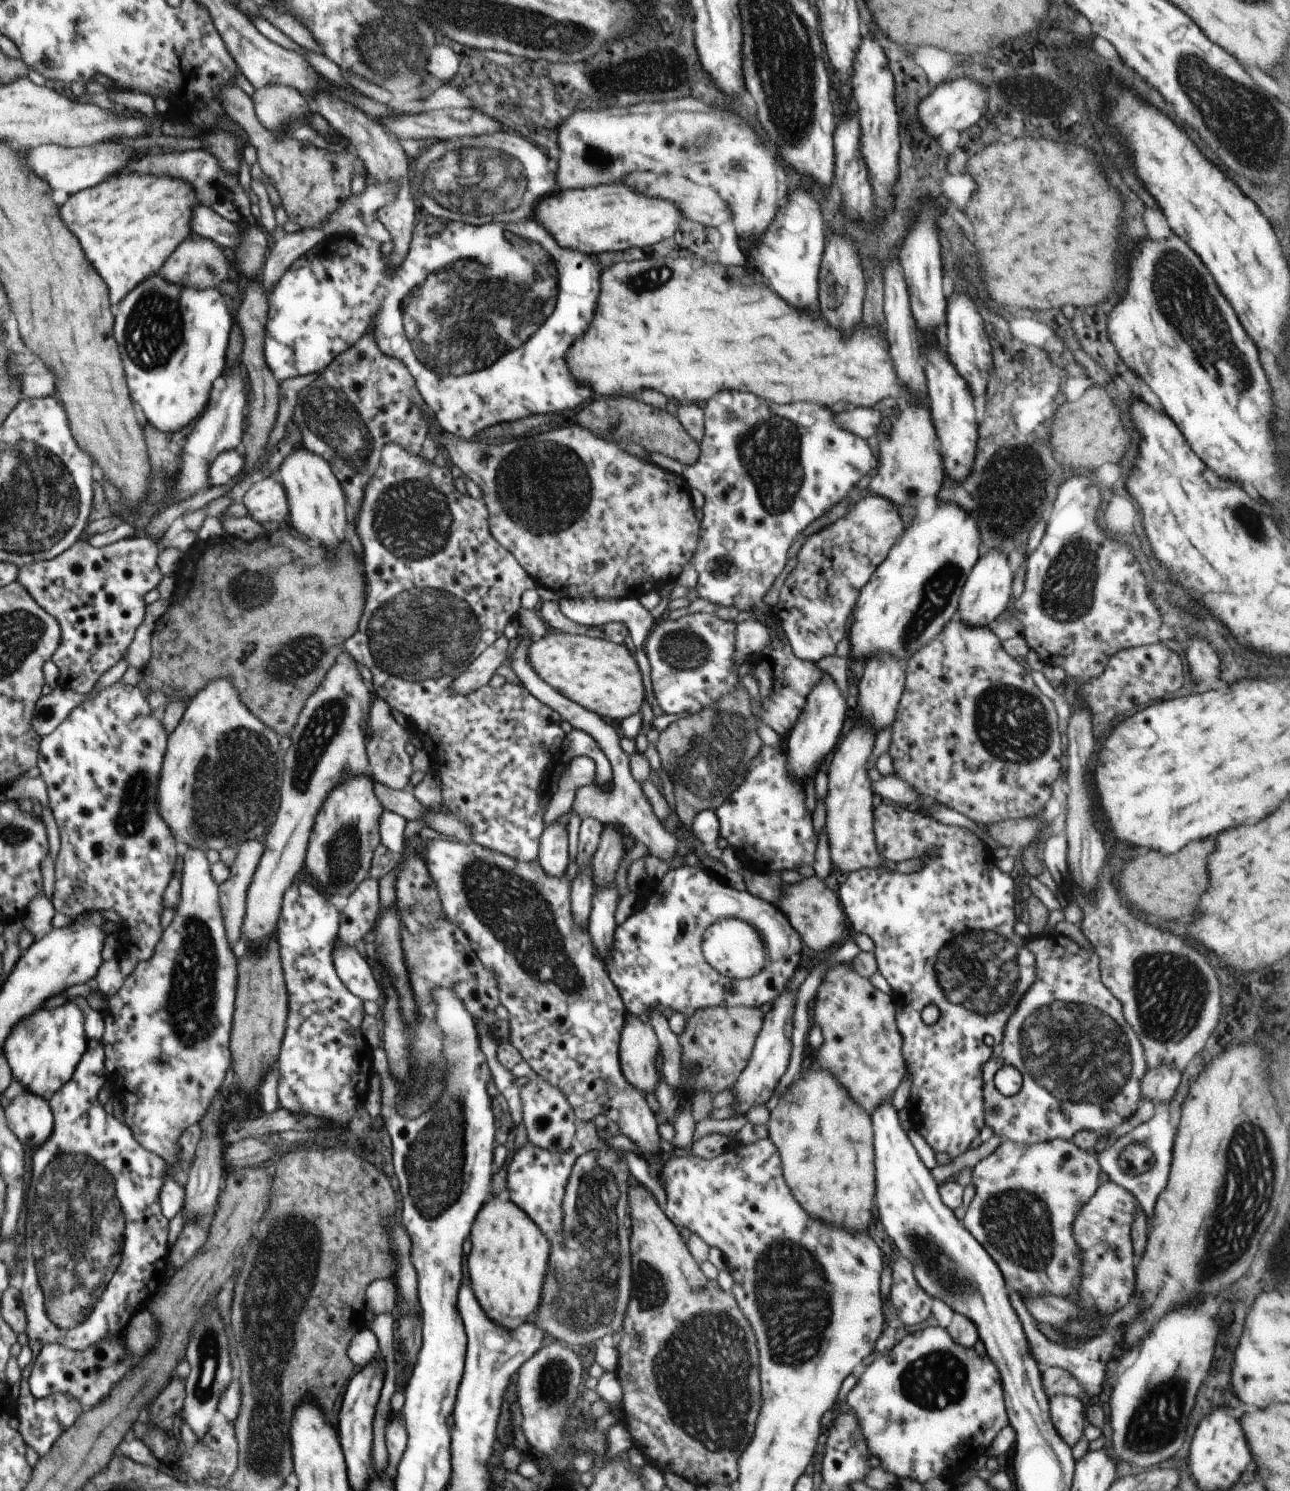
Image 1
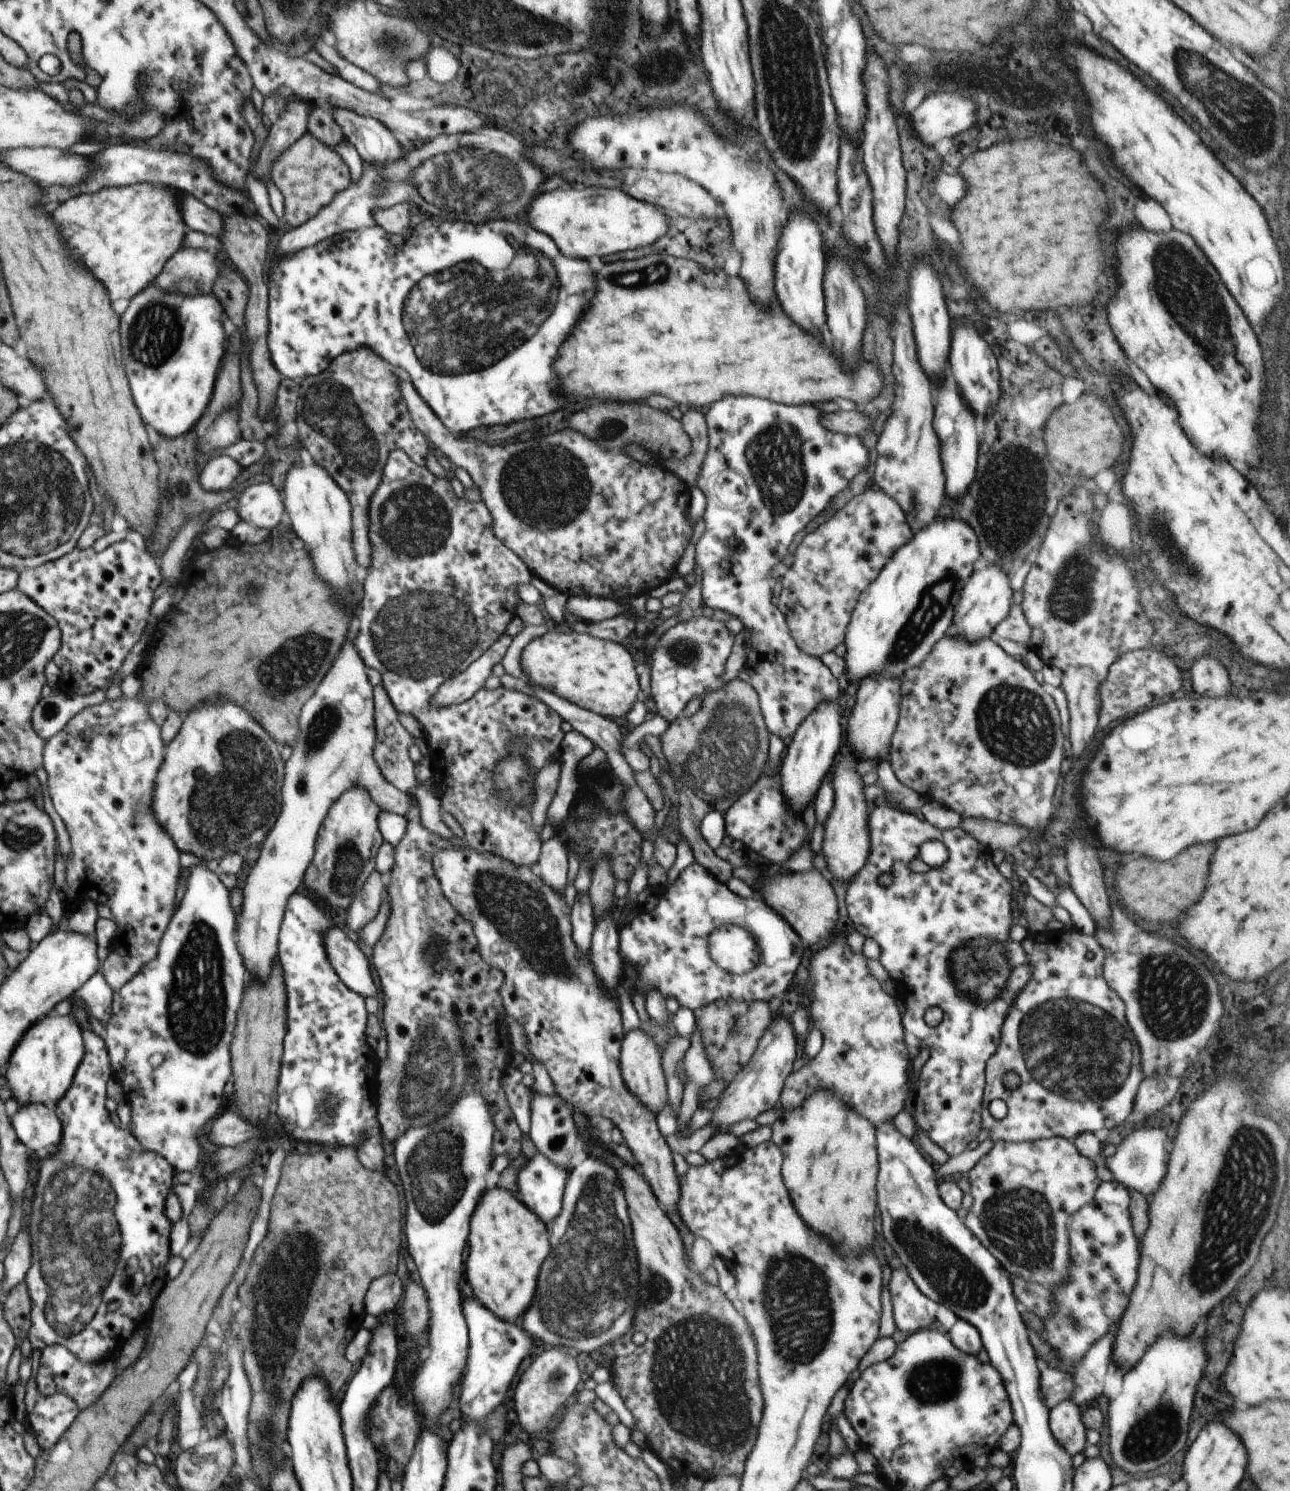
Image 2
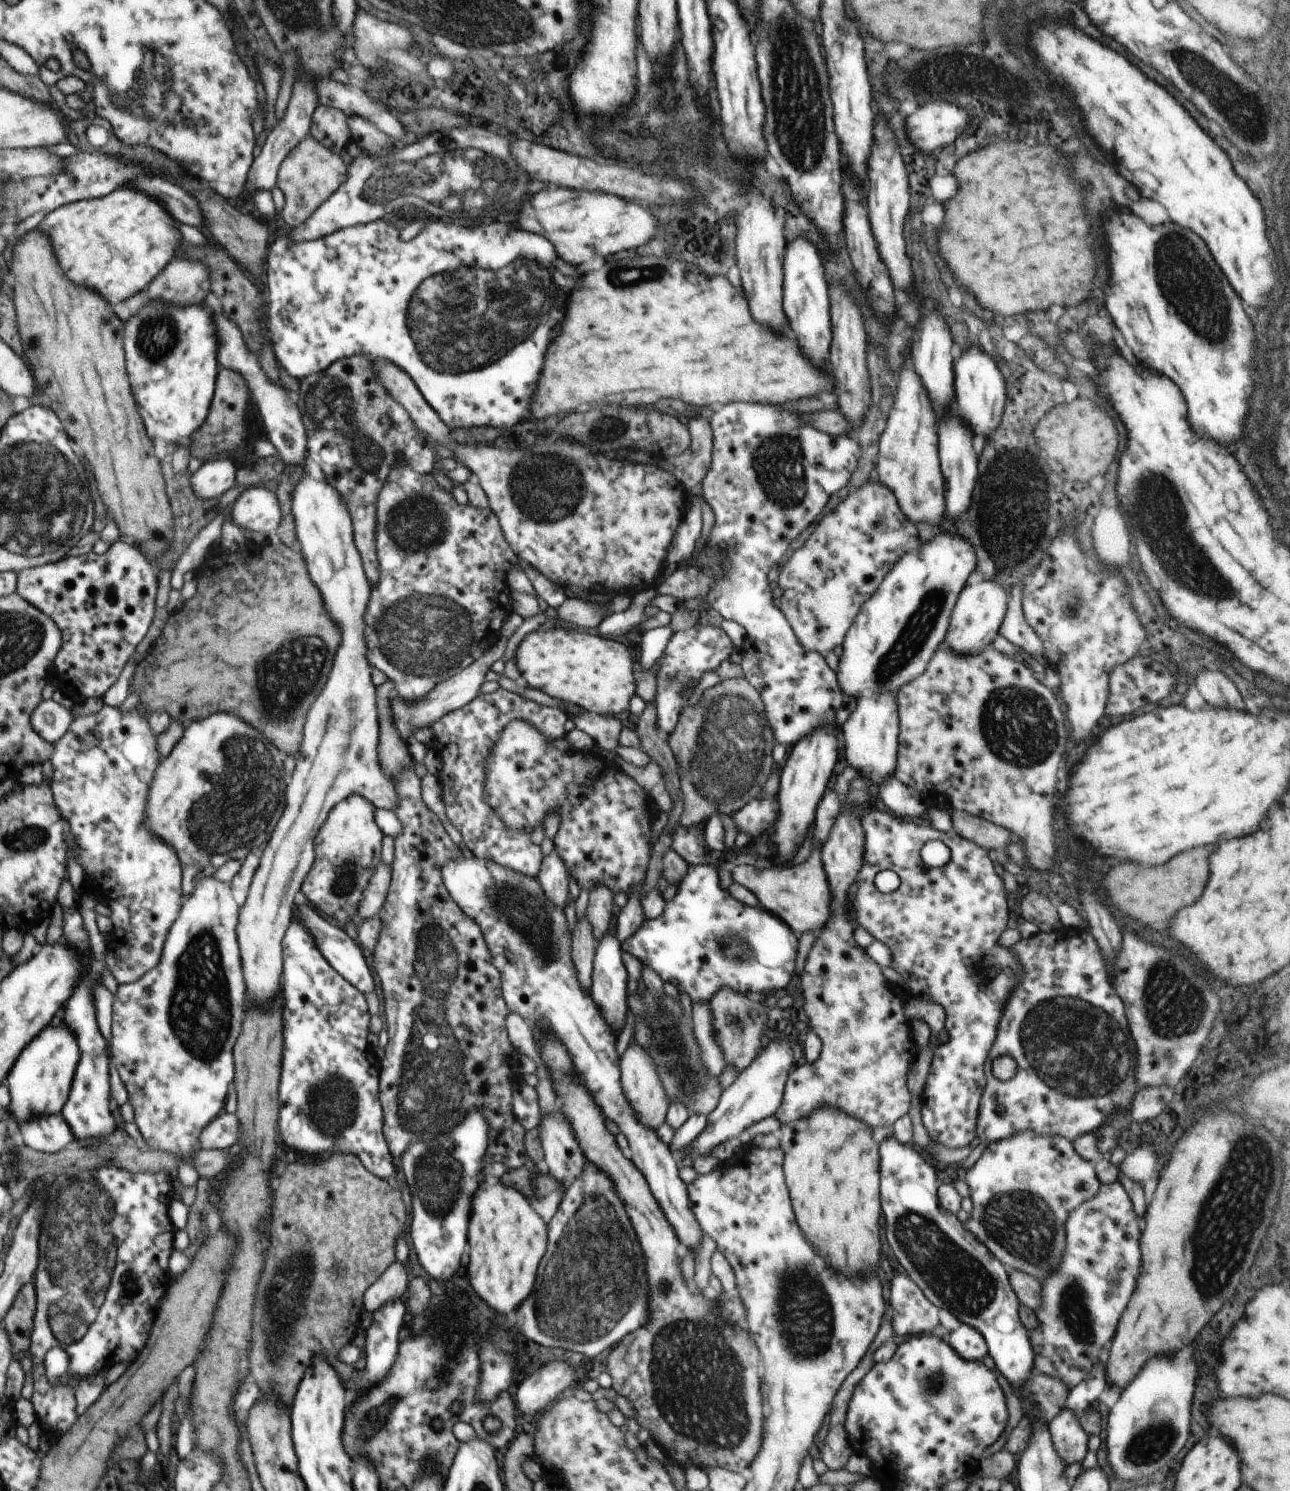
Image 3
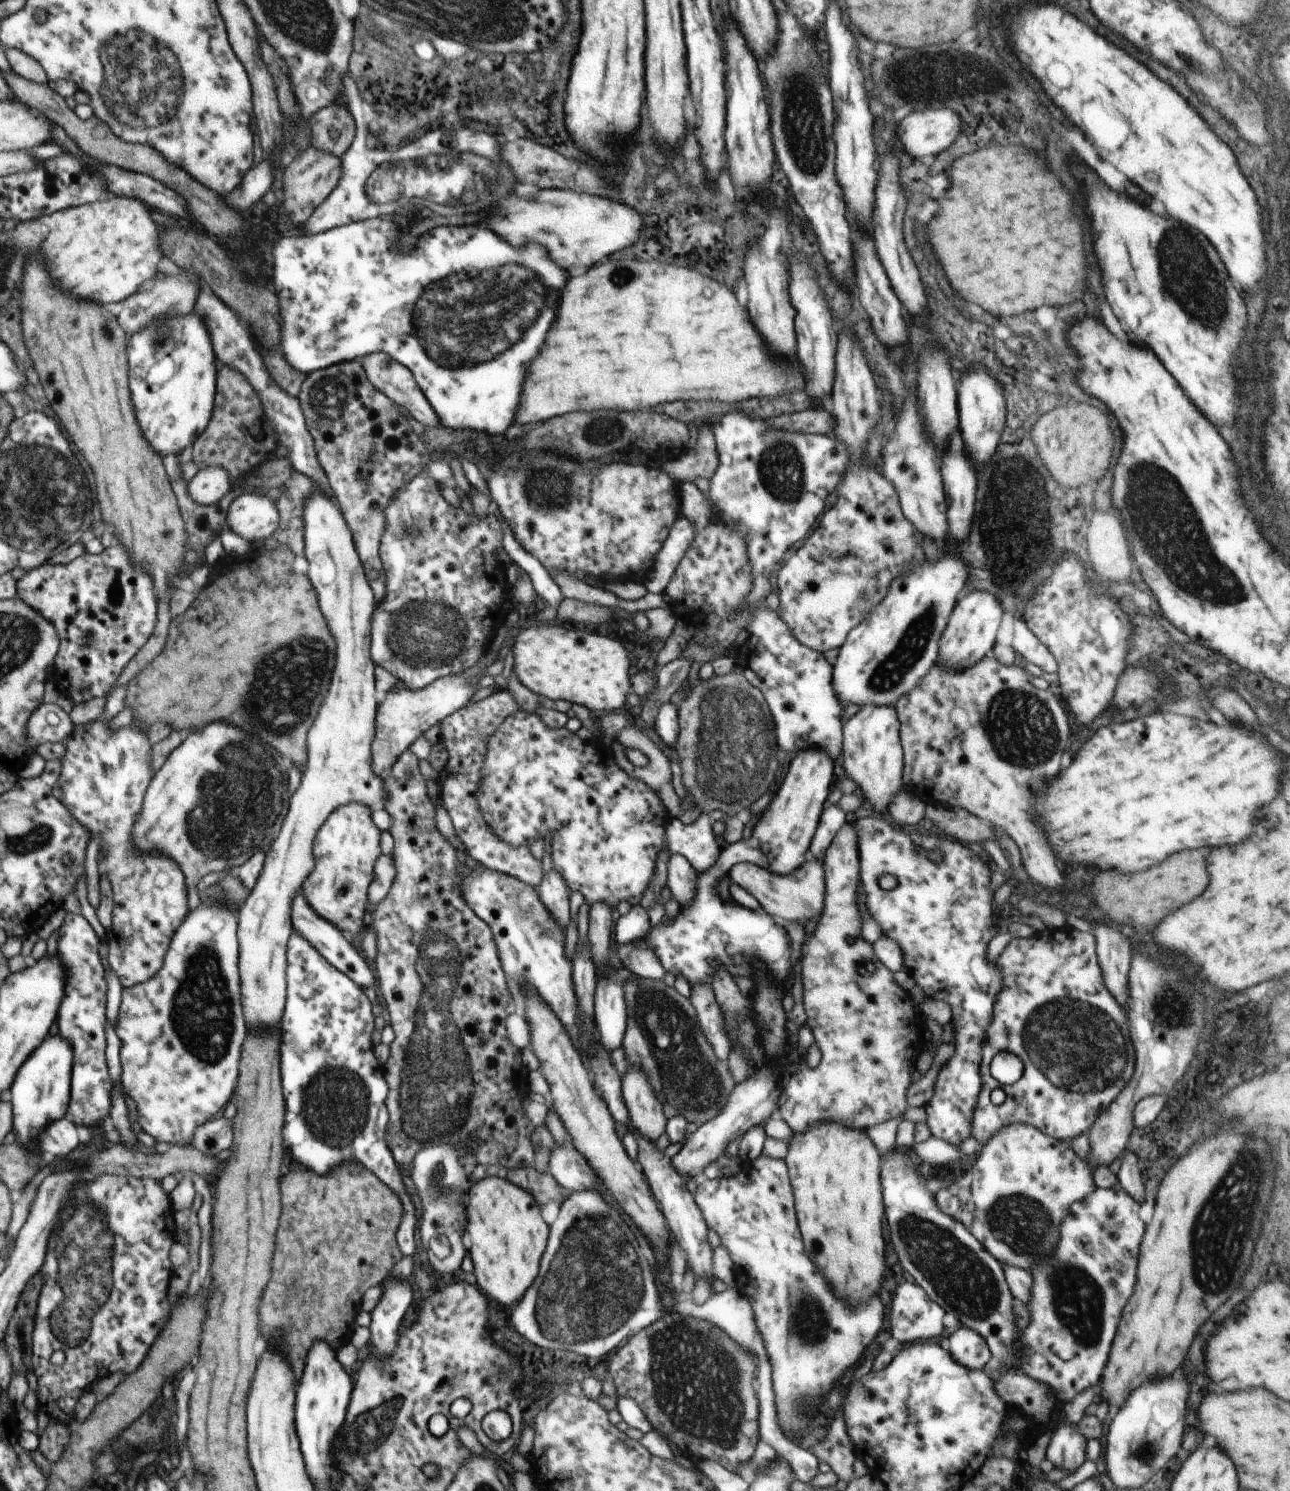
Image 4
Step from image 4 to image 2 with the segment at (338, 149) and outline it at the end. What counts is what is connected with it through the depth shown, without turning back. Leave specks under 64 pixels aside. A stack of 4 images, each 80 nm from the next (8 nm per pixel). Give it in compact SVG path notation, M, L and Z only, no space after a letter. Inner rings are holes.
M311 107L307 132L333 149L334 146L345 140L342 127L334 120L332 108L328 110L326 108Z

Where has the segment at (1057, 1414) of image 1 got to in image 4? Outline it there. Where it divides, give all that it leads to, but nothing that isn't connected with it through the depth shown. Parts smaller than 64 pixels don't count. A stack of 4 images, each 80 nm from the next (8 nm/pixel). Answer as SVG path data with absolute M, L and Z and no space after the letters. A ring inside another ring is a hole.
M1061 1424L1053 1432L1045 1458L1054 1468L1068 1470L1070 1474L1087 1460L1084 1452L1087 1438L1077 1432L1076 1426Z

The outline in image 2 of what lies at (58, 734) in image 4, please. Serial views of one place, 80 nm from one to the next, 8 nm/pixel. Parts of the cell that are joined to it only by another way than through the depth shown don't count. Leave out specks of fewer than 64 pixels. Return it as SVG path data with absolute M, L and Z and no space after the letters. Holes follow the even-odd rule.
M106 689L91 695L78 696L61 691L58 696L42 698L32 716L33 729L46 741L59 733L66 723L84 708L100 704L106 699Z

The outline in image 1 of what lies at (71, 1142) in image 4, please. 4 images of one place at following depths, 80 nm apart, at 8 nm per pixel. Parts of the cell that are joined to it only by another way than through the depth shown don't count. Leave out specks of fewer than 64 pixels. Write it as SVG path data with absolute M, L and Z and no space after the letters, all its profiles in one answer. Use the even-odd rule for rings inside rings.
M24 1092L5 1108L7 1125L24 1146L37 1150L54 1130L54 1117L48 1100Z

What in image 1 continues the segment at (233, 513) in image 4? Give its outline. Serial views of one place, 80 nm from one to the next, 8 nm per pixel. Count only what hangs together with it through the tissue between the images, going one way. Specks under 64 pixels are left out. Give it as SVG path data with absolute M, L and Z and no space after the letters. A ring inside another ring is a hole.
M270 476L254 483L243 497L249 516L259 523L274 521L284 525L289 504L282 483Z

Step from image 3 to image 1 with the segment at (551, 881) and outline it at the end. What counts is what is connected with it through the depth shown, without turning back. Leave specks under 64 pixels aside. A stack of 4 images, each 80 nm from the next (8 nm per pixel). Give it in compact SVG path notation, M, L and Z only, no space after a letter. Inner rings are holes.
M560 818L547 826L539 838L539 857L542 870L551 877L561 877L566 873L568 858L568 833L566 818Z

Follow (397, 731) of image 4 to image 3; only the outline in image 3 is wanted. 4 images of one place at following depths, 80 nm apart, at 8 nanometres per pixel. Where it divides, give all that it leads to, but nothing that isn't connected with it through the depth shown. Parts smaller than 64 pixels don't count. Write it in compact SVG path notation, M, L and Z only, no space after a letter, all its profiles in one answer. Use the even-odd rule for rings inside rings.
M500 636L477 661L474 661L470 666L464 668L464 670L458 671L454 676L439 682L420 701L407 701L395 694L391 698L390 708L394 728L398 731L401 739L407 742L410 737L413 737L412 734L414 734L414 730L417 728L420 730L421 728L426 728L426 726L430 727L445 714L451 713L472 702L478 696L480 686L484 684L484 676L490 670L490 666L496 660L502 660L507 640L507 638Z

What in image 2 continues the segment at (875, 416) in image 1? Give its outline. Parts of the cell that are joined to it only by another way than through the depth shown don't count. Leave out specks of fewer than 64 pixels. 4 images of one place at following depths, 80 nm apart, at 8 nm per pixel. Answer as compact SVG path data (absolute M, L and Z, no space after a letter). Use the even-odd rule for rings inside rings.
M862 410L837 411L833 413L823 413L822 424L831 433L842 433L843 435L856 435L862 437L872 421L866 417Z

